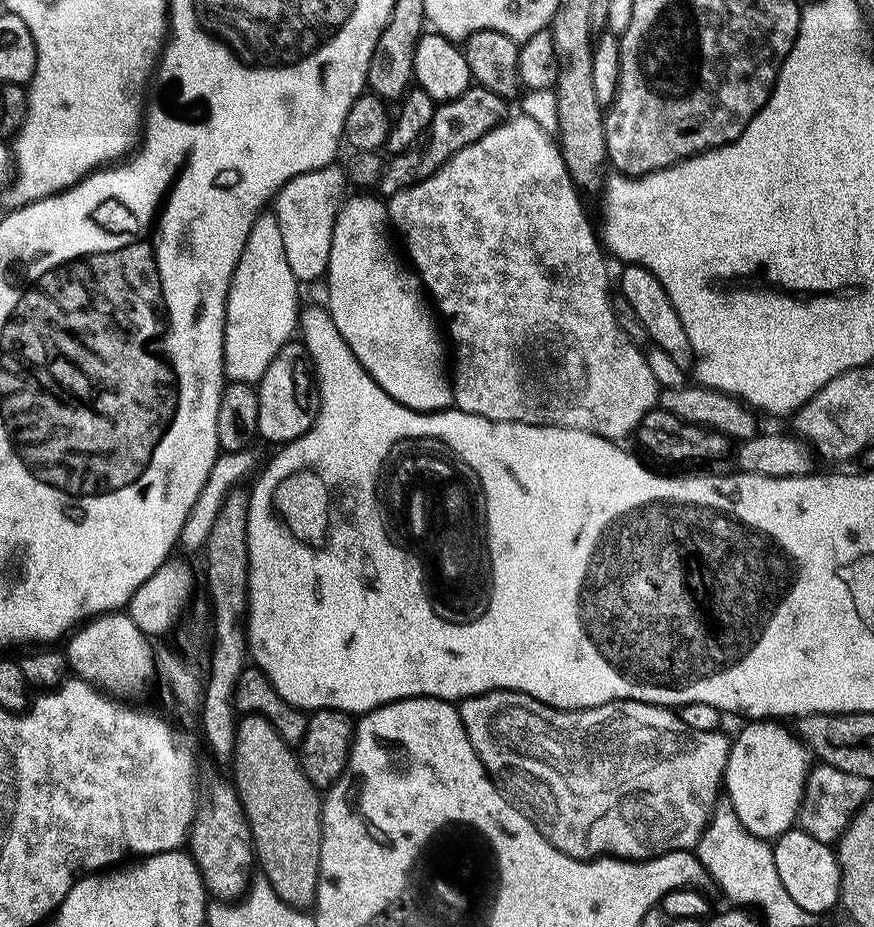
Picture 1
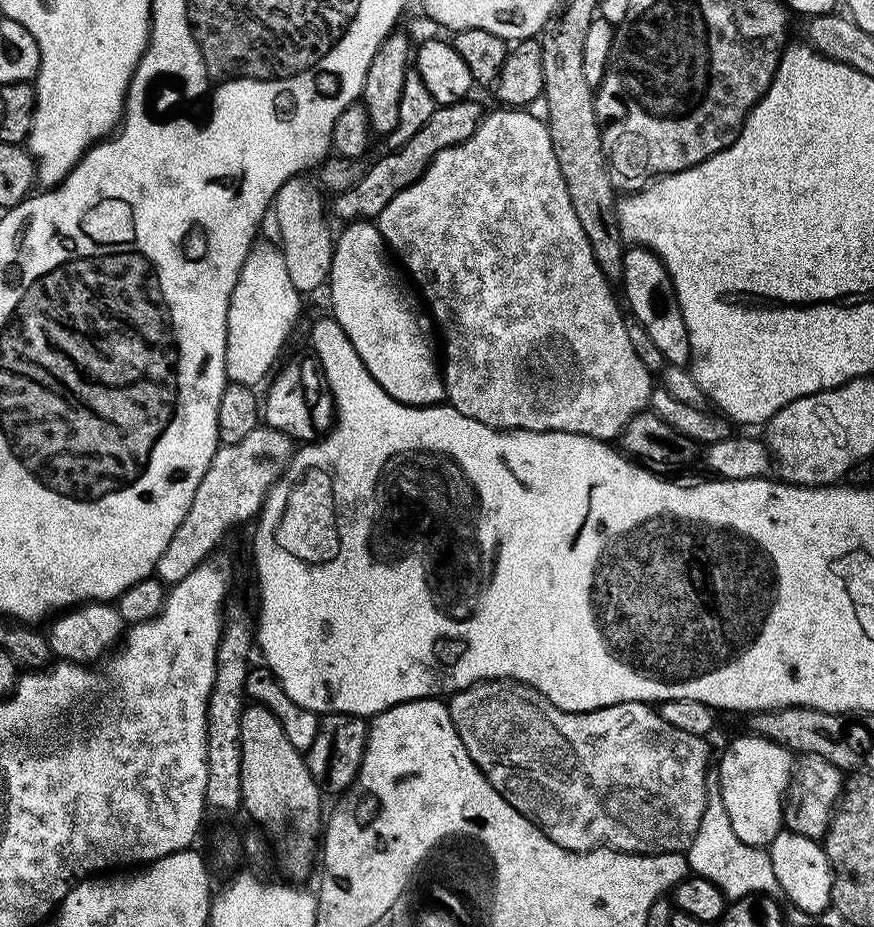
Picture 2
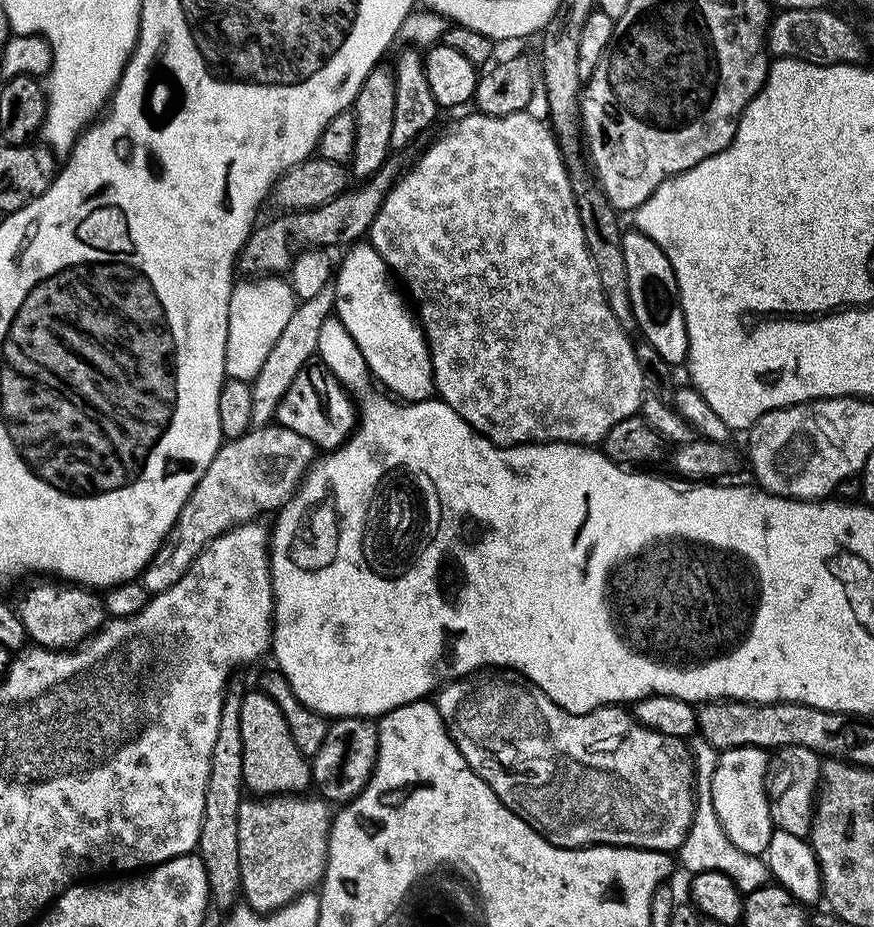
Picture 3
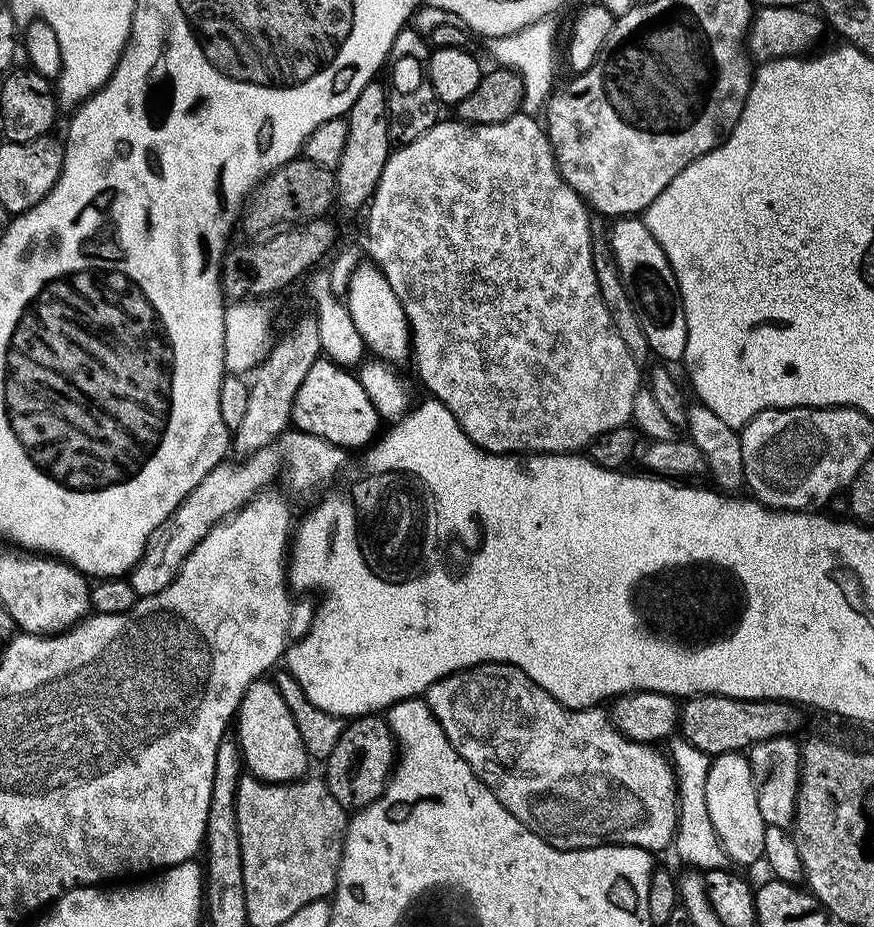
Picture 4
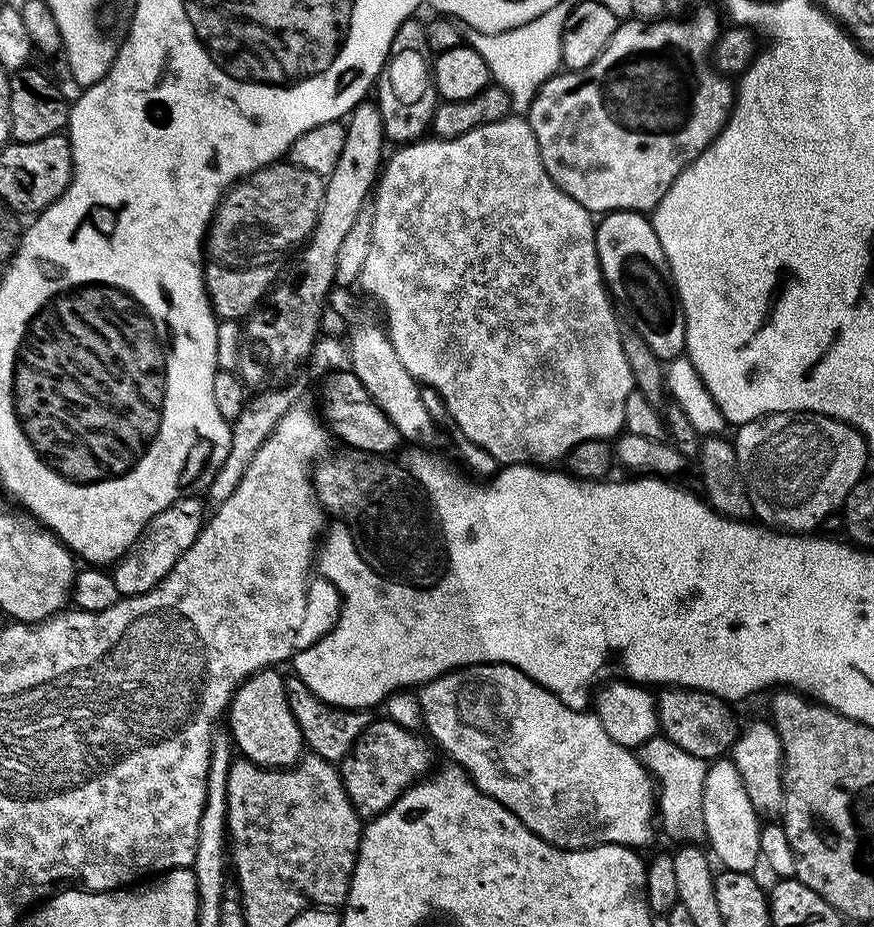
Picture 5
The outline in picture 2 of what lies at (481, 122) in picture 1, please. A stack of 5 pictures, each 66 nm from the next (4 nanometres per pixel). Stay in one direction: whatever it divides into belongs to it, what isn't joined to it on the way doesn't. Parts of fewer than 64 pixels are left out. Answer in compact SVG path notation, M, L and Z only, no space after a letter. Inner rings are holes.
M465 98L453 104L437 106L434 114L430 114L430 122L426 122L426 126L422 126L422 130L418 130L418 134L414 134L414 138L410 138L406 146L385 151L385 156L378 157L373 164L369 163L365 167L362 178L354 186L350 186L350 190L335 193L333 200L336 201L330 204L331 215L333 212L340 222L375 221L398 193L424 176L425 170L439 152L466 142L478 130L486 112L485 109L480 109L478 101L472 99Z

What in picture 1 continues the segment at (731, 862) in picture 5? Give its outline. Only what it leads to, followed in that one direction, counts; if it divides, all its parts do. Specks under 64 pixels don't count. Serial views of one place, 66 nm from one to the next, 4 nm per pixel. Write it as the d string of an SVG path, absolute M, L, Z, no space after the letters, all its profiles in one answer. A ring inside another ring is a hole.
M754 720L731 741L722 781L743 826L754 836L774 840L791 829L799 815L812 755L795 733L774 720Z

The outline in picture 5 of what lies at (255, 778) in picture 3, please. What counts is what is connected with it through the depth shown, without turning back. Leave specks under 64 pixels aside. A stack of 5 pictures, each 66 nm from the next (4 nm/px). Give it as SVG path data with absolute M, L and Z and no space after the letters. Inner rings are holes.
M275 667L256 672L232 693L232 703L226 713L226 728L235 751L243 759L261 764L263 768L290 768L300 759L306 745L286 698L285 677L276 672L279 671Z

